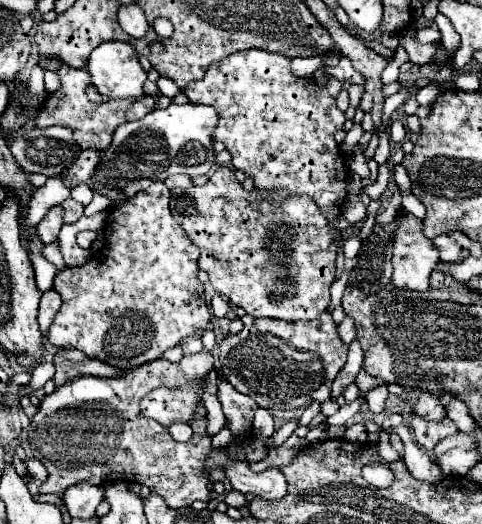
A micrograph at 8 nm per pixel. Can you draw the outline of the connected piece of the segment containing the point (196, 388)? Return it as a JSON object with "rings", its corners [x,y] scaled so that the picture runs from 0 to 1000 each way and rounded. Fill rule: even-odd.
{"rings":[[[425,723],[367,742],[317,742],[293,765],[293,788],[342,815],[359,807],[388,807],[396,792],[409,792],[409,777],[421,773],[421,739]]]}

